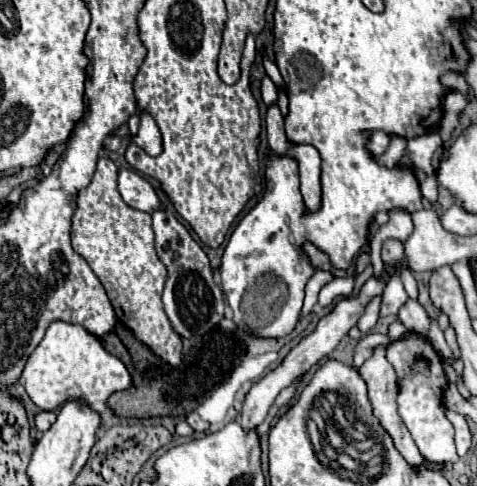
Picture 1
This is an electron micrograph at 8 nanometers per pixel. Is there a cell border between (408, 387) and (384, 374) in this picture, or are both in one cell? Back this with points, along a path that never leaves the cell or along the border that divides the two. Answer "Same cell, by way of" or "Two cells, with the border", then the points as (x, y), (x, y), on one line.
Two cells, with the border (386, 346), (387, 360), (393, 365), (393, 370), (395, 370), (396, 374), (399, 416), (401, 416), (407, 430), (411, 433), (427, 465)

